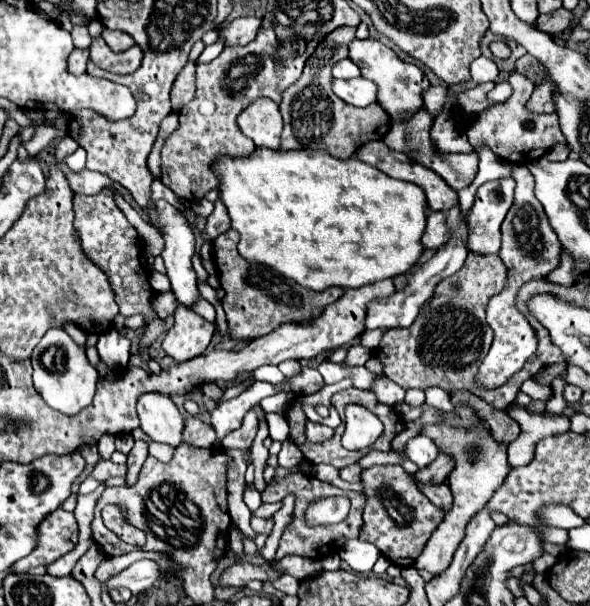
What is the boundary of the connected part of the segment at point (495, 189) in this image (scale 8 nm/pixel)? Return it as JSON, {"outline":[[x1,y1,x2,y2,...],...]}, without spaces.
{"outline":[[499,178,479,186,475,204,469,212,469,250,479,254,499,252,501,222,513,204,513,188,513,178]]}

